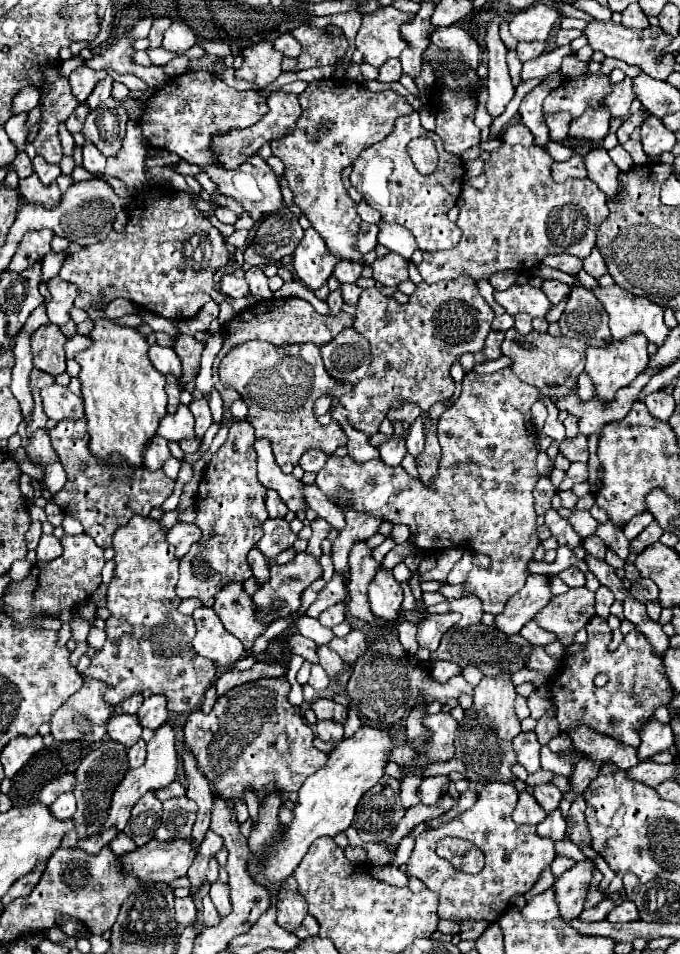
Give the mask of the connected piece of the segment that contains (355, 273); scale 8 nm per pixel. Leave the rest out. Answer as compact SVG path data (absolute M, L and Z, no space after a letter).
M342 259L334 267L334 277L340 283L356 283L356 279L360 277L360 273L362 273L362 263L356 263L356 261Z

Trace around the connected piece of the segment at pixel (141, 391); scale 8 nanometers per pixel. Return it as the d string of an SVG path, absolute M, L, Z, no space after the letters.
M96 319L94 329L88 333L92 337L92 345L80 353L76 353L76 363L80 365L80 383L82 383L82 399L86 405L88 433L90 433L90 451L98 457L110 457L112 453L120 453L124 461L134 467L142 465L142 451L152 435L156 435L156 427L160 417L166 415L166 379L152 367L148 357L148 341L134 327L118 325L110 319Z

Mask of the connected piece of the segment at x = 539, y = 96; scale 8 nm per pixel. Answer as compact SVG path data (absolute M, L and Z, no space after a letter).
M552 73L548 81L544 81L542 85L538 85L536 89L532 89L520 105L520 121L532 131L534 135L534 145L536 147L546 147L550 141L548 135L548 127L544 123L544 113L542 113L542 103L548 97L548 93L552 89L556 89L562 83L560 73Z

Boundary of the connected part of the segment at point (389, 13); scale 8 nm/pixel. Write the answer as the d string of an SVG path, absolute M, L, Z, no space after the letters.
M392 5L362 15L362 25L354 43L356 49L362 51L364 63L380 67L390 57L398 57L408 47L400 37L400 25L408 23L410 17L412 13L398 11Z

